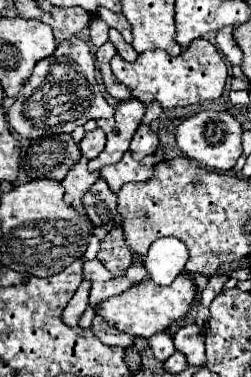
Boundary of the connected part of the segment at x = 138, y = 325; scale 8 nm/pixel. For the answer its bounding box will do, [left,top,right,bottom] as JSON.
[97,274,197,338]

